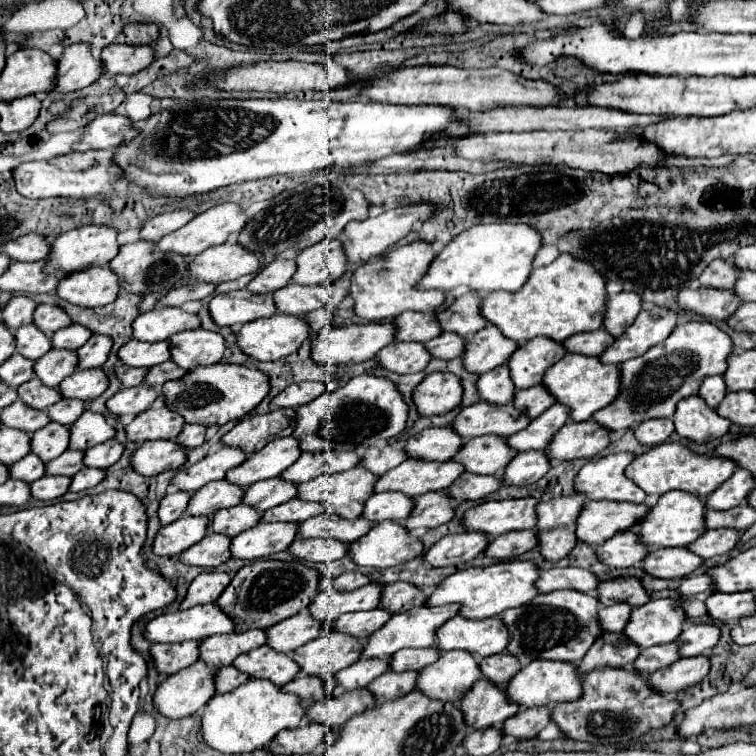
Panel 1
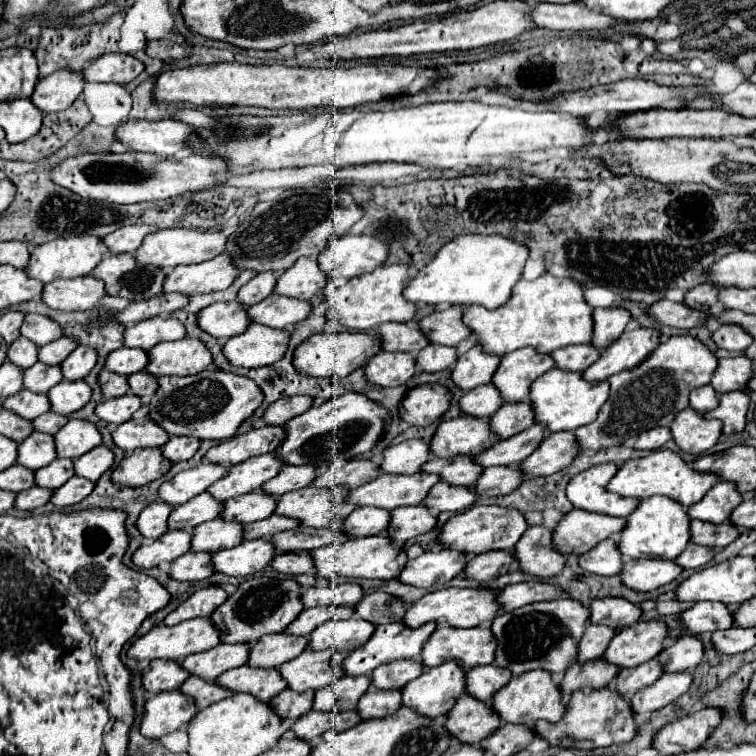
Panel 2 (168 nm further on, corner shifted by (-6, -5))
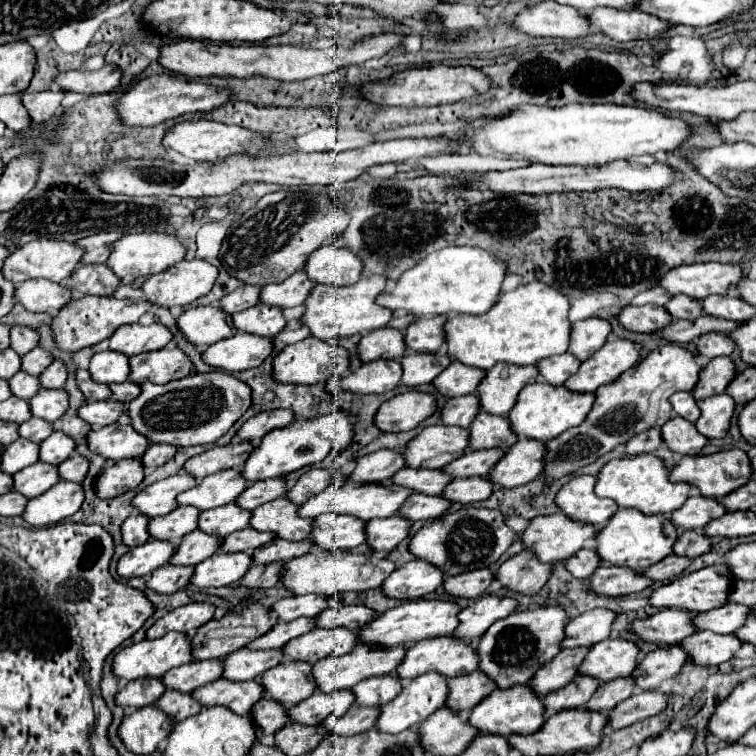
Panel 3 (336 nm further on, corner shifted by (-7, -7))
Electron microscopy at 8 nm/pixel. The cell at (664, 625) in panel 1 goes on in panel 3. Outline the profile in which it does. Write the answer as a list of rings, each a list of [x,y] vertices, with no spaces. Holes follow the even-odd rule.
[[[608,638],[590,648],[578,672],[594,676],[600,682],[630,676],[638,666],[638,654],[640,648],[636,646],[634,640]]]

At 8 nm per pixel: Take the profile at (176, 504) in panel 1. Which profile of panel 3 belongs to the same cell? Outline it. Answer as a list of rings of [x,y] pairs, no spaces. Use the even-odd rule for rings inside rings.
[[[130,516],[124,524],[122,524],[122,536],[124,536],[124,544],[134,548],[140,544],[146,544],[150,540],[150,532],[146,532],[146,524],[150,520],[146,520],[146,516]]]

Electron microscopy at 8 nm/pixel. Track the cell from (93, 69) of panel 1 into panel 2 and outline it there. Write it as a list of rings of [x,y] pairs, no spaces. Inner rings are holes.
[[[59,70],[57,74],[51,74],[49,78],[41,80],[31,96],[31,102],[43,112],[59,112],[67,110],[73,100],[81,94],[85,86],[85,80],[81,78],[81,72],[69,74],[65,70]]]

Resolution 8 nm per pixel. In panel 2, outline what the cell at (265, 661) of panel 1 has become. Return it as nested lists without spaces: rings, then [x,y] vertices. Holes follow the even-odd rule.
[[[249,666],[233,668],[221,674],[215,682],[231,692],[251,694],[259,702],[269,702],[269,698],[285,690],[285,682],[281,682],[281,674],[277,674],[277,670],[249,670]]]

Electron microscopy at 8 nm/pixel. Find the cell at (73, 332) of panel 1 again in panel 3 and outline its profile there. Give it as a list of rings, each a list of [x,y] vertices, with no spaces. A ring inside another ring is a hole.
[[[38,346],[38,348],[34,348],[22,356],[22,370],[28,374],[40,376],[52,362],[54,362],[54,356],[48,350]]]

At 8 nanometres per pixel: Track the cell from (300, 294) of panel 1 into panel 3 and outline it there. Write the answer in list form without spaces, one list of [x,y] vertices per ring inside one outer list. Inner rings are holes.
[[[256,304],[254,308],[242,310],[232,316],[236,330],[248,332],[248,334],[260,334],[260,336],[270,336],[274,338],[284,326],[284,310],[266,306],[266,304]]]

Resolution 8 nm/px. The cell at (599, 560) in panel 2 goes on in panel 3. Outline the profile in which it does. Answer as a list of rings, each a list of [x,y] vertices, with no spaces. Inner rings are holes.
[[[582,548],[572,558],[568,558],[564,566],[572,576],[588,578],[590,572],[594,572],[600,564],[598,564],[598,556],[594,556],[594,548]]]

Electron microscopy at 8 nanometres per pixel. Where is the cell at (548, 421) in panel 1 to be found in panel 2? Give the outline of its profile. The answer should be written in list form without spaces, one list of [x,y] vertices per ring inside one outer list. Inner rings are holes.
[[[533,424],[525,432],[515,434],[513,438],[495,442],[489,450],[475,454],[473,462],[483,468],[487,468],[487,466],[517,466],[517,462],[521,462],[521,458],[527,458],[537,448],[537,442],[541,442],[543,436],[545,436],[545,432],[541,430],[541,426]]]

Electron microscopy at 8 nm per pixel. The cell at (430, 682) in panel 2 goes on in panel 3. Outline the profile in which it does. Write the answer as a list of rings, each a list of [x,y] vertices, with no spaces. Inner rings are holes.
[[[426,672],[414,680],[404,682],[402,692],[390,704],[382,706],[382,714],[376,722],[376,726],[382,732],[398,734],[402,730],[422,724],[422,720],[426,720],[430,714],[434,714],[438,708],[442,708],[446,704],[446,700],[448,700],[448,678],[438,676],[438,672]]]

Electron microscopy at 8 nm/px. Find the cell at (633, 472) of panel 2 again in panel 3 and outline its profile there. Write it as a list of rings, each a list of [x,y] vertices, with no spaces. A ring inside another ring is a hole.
[[[652,454],[614,458],[600,470],[596,482],[596,494],[600,498],[614,500],[620,508],[638,508],[640,512],[646,514],[668,514],[668,516],[670,512],[682,508],[682,504],[690,496],[690,490],[692,486],[686,482],[670,482],[664,460]]]

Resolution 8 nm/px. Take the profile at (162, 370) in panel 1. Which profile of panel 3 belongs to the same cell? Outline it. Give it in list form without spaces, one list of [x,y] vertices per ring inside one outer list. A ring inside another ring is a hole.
[[[126,380],[126,382],[122,382],[122,384],[110,384],[110,390],[112,390],[112,398],[114,398],[114,400],[120,400],[120,402],[124,402],[124,404],[132,402],[132,400],[138,398],[140,392],[142,392],[142,388],[140,388],[138,384],[130,382],[130,380]]]

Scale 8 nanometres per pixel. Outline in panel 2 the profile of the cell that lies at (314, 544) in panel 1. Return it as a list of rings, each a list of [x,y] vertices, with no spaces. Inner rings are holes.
[[[309,552],[305,554],[277,554],[271,564],[275,572],[285,576],[299,576],[299,574],[313,574],[313,564],[309,562]]]

